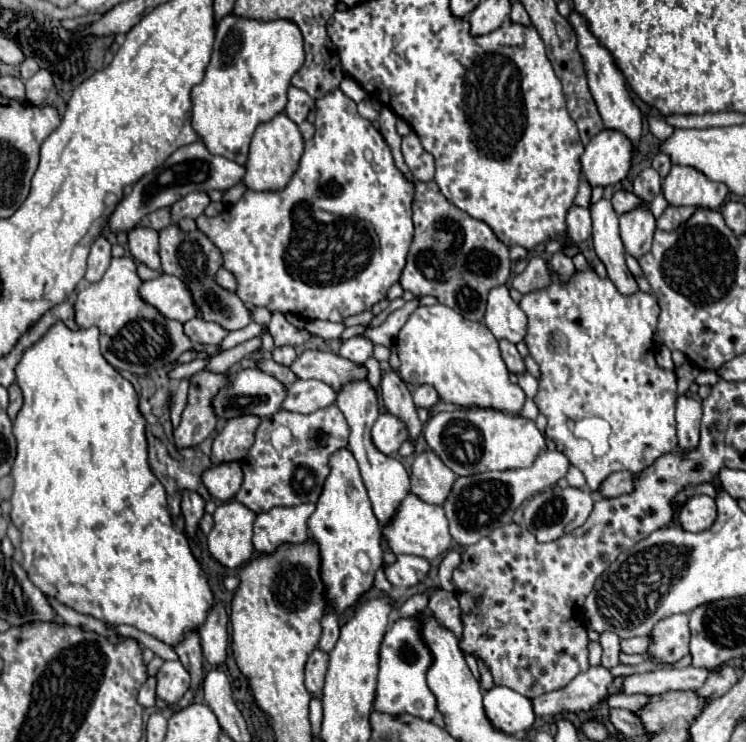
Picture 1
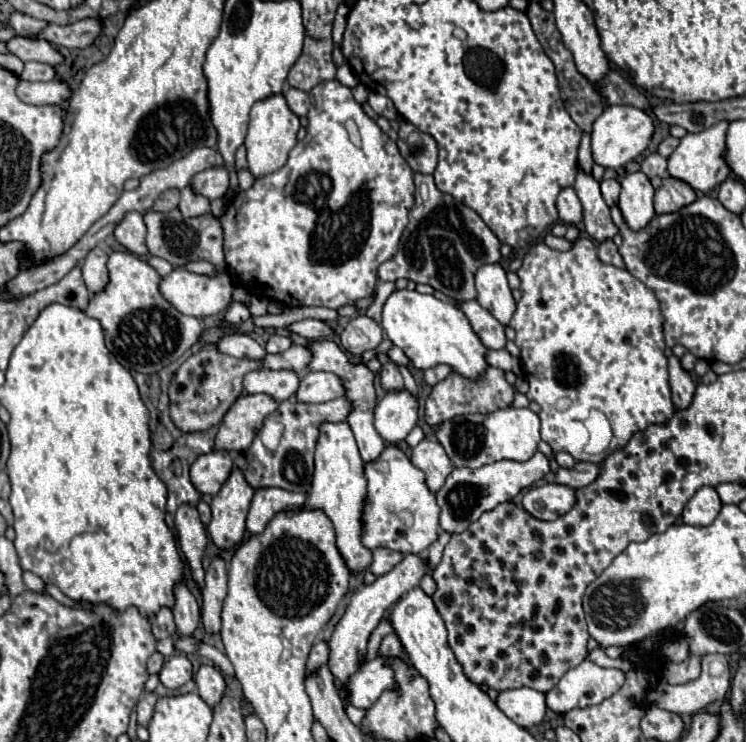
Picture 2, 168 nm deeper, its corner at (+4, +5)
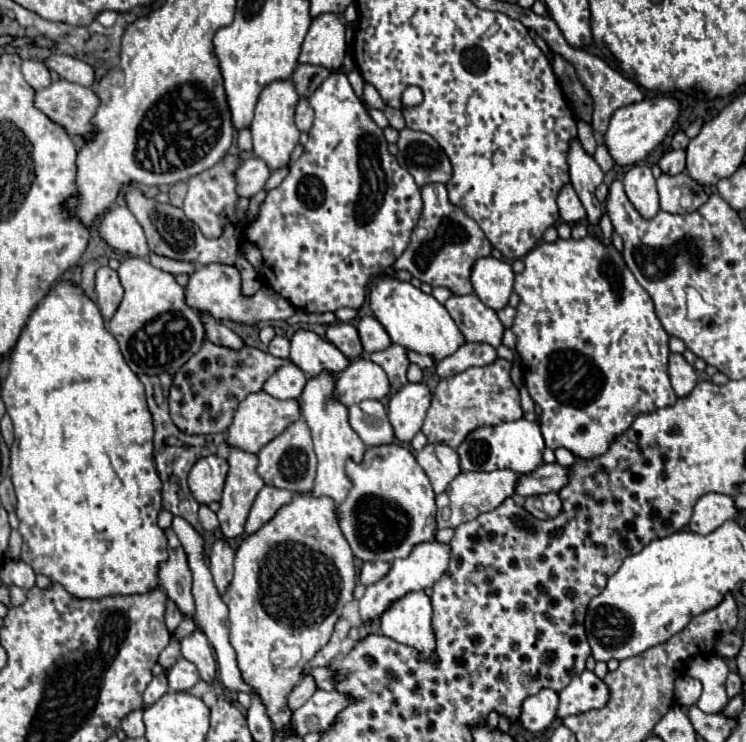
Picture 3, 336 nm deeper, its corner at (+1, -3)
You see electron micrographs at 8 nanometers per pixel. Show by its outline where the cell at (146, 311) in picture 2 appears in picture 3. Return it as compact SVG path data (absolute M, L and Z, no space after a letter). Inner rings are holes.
M126 258L118 268L124 286L124 298L112 320L108 322L110 334L118 340L120 352L134 374L174 374L204 342L204 326L186 304L184 288L168 272L154 268L144 258Z

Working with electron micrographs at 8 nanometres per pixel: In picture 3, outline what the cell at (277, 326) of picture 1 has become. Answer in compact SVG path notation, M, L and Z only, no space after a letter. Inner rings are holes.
M336 322L332 326L328 326L328 332L326 332L328 340L348 358L348 360L356 360L364 354L364 348L362 348L362 342L360 342L360 336L358 336L358 330L348 324L348 322Z

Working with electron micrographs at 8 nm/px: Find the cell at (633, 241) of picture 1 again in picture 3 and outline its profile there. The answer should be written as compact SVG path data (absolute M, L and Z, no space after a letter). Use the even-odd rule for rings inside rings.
M636 164L630 168L622 180L626 196L634 204L634 208L644 216L652 218L658 214L658 192L656 192L656 180L652 176L650 166Z

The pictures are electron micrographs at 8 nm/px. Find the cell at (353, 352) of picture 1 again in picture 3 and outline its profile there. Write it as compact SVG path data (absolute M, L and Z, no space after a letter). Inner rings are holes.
M364 316L358 322L358 332L360 332L360 338L362 338L364 352L376 352L376 350L388 348L390 342L392 342L388 332L384 330L384 326L374 316Z

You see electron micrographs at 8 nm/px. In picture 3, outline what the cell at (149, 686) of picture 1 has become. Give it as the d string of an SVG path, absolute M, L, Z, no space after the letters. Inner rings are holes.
M170 634L172 638L170 638L170 644L160 652L160 658L158 658L158 664L164 668L164 670L168 670L182 654L180 654L180 642L174 638L174 634Z

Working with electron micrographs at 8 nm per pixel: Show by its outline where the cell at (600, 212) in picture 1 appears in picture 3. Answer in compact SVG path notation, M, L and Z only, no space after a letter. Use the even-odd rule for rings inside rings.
M578 138L570 140L568 166L570 166L570 182L572 182L578 198L582 200L582 204L586 208L588 222L598 224L598 220L602 216L602 206L596 200L594 190L598 184L602 184L604 172L600 170L596 160L590 154L586 154L586 150L582 148Z

